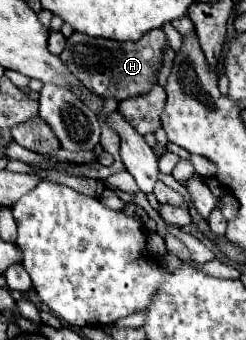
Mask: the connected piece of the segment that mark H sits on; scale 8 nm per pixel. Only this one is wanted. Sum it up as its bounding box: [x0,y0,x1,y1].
[61,28,167,100]

